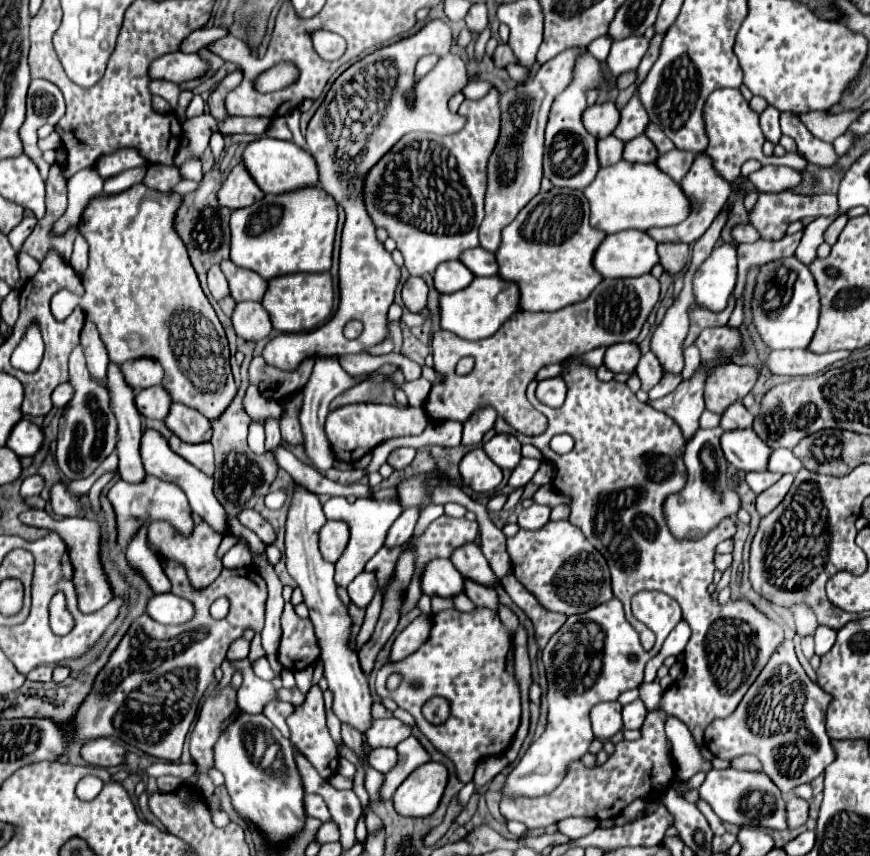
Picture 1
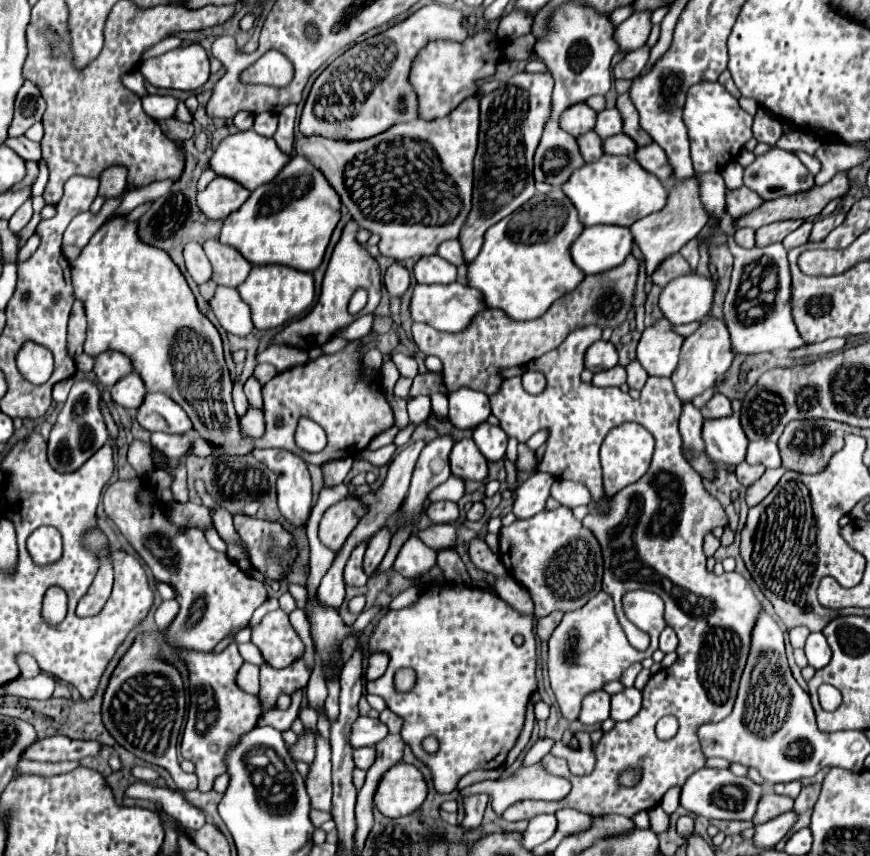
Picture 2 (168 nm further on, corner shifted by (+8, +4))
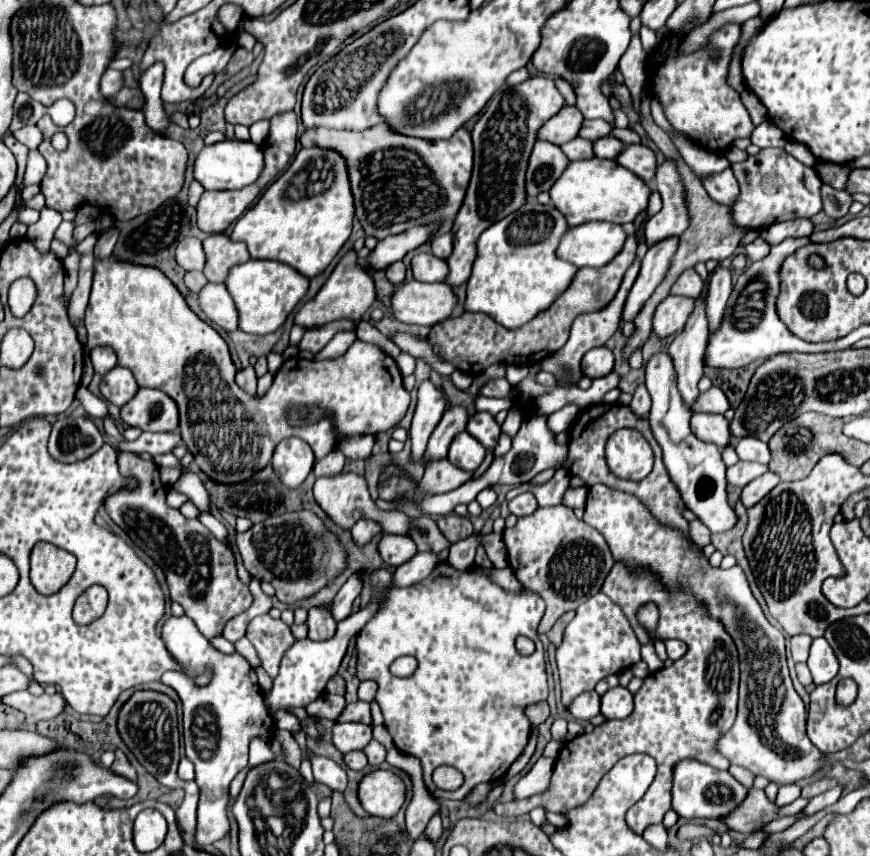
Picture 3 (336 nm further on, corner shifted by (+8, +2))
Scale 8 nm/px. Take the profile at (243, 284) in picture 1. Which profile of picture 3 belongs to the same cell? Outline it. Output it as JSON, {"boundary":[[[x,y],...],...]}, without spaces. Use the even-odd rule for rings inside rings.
{"boundary":[[[224,233],[208,235],[202,241],[202,245],[204,245],[204,253],[206,253],[204,275],[212,283],[224,283],[228,271],[234,265],[240,265],[240,263],[250,259],[246,245],[232,241]]]}

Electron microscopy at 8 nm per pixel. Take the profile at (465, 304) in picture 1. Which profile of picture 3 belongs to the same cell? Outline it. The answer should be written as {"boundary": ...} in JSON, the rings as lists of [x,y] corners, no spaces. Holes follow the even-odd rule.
{"boundary":[[[416,279],[398,285],[390,297],[392,317],[406,325],[436,325],[450,317],[456,295],[446,283],[420,283]]]}

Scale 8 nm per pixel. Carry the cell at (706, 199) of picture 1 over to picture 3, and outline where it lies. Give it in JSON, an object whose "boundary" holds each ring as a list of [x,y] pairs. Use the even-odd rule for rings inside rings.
{"boundary":[[[670,237],[648,249],[648,253],[642,259],[640,275],[624,303],[622,321],[634,321],[634,317],[640,313],[646,299],[660,285],[660,279],[664,279],[664,275],[670,267],[670,259],[676,253],[676,243],[678,243],[678,237]]]}

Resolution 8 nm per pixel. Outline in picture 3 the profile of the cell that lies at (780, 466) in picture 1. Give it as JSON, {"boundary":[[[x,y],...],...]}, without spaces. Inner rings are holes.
{"boundary":[[[744,437],[738,439],[736,443],[736,453],[742,461],[758,461],[758,463],[768,463],[770,461],[770,449],[764,441],[760,439],[752,439],[752,437]]]}

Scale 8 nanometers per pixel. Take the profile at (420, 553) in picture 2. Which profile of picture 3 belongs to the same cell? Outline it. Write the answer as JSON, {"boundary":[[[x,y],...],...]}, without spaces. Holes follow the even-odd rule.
{"boundary":[[[382,535],[378,543],[378,553],[390,567],[406,563],[412,555],[416,555],[416,551],[418,549],[408,535]]]}

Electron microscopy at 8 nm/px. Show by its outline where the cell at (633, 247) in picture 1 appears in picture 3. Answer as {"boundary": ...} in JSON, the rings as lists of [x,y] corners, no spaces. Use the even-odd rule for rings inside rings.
{"boundary":[[[608,221],[582,223],[564,233],[556,255],[576,267],[602,267],[620,253],[624,239],[626,233],[620,225]]]}

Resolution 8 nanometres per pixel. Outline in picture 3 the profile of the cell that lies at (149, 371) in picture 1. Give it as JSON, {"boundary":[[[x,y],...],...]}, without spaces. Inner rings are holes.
{"boundary":[[[94,347],[90,351],[90,359],[94,365],[94,371],[98,375],[108,373],[112,367],[116,367],[116,353],[112,351],[112,347]]]}

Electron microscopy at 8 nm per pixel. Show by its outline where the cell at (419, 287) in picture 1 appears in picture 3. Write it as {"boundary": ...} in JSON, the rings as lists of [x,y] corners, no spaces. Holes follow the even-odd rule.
{"boundary":[[[402,261],[392,263],[392,265],[386,269],[386,277],[388,277],[394,285],[400,285],[400,283],[404,281],[404,277],[406,277],[406,267],[404,267],[404,263],[402,263]]]}

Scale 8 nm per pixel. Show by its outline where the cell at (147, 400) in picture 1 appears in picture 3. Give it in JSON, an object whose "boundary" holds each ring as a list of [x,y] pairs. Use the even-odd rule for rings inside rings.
{"boundary":[[[116,365],[112,371],[108,371],[108,375],[102,377],[100,381],[100,393],[104,395],[106,401],[122,407],[124,403],[128,403],[138,391],[138,383],[132,375],[132,371]]]}

